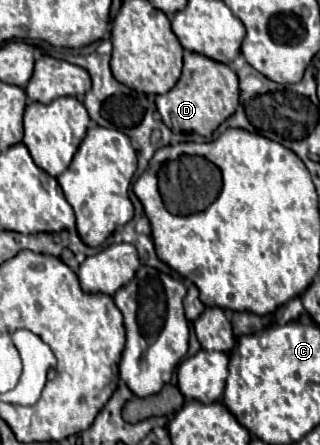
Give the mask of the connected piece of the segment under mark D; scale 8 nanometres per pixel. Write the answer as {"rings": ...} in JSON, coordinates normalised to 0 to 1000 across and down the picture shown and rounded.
{"rings":[[[578,115],[572,128],[572,164],[553,191],[484,222],[491,249],[503,254],[509,276],[541,299],[622,299],[634,308],[659,308],[666,294],[734,254],[747,236],[747,187],[734,160],[684,137],[666,137],[628,119]]]}

